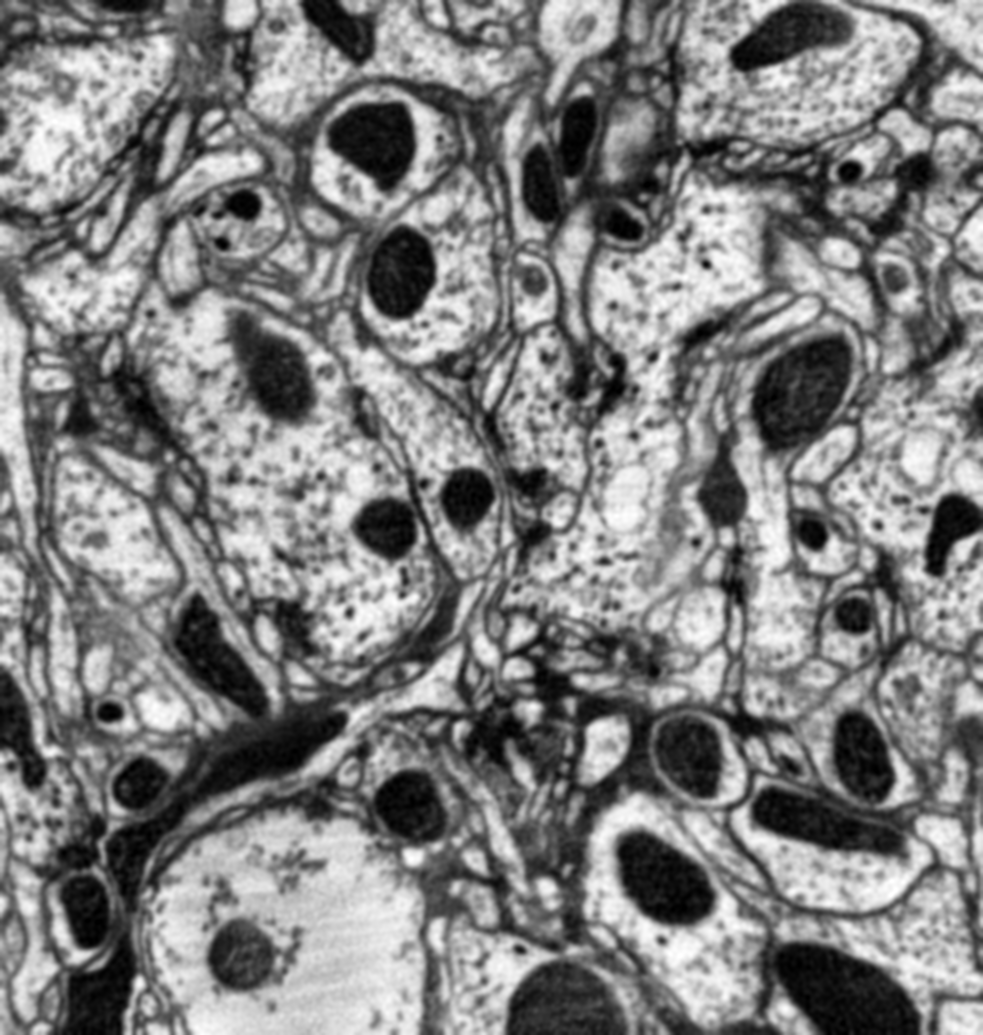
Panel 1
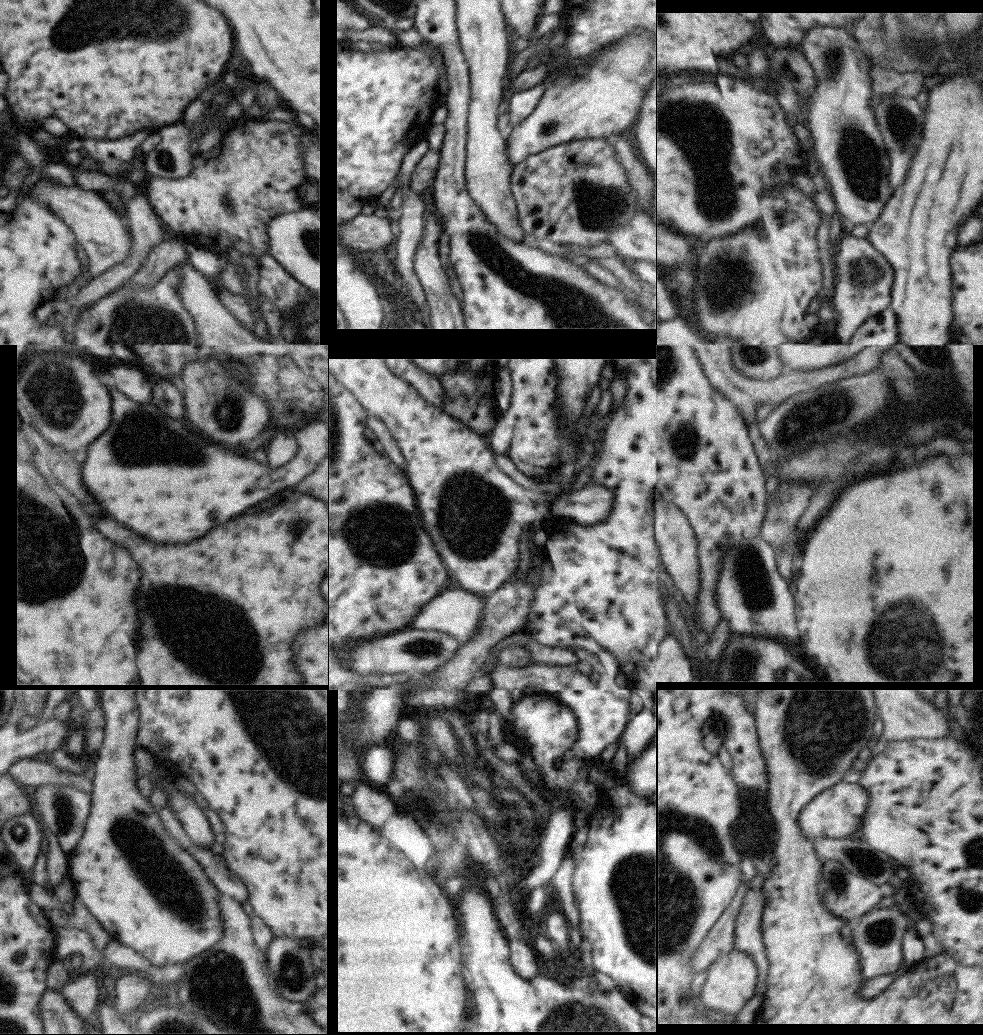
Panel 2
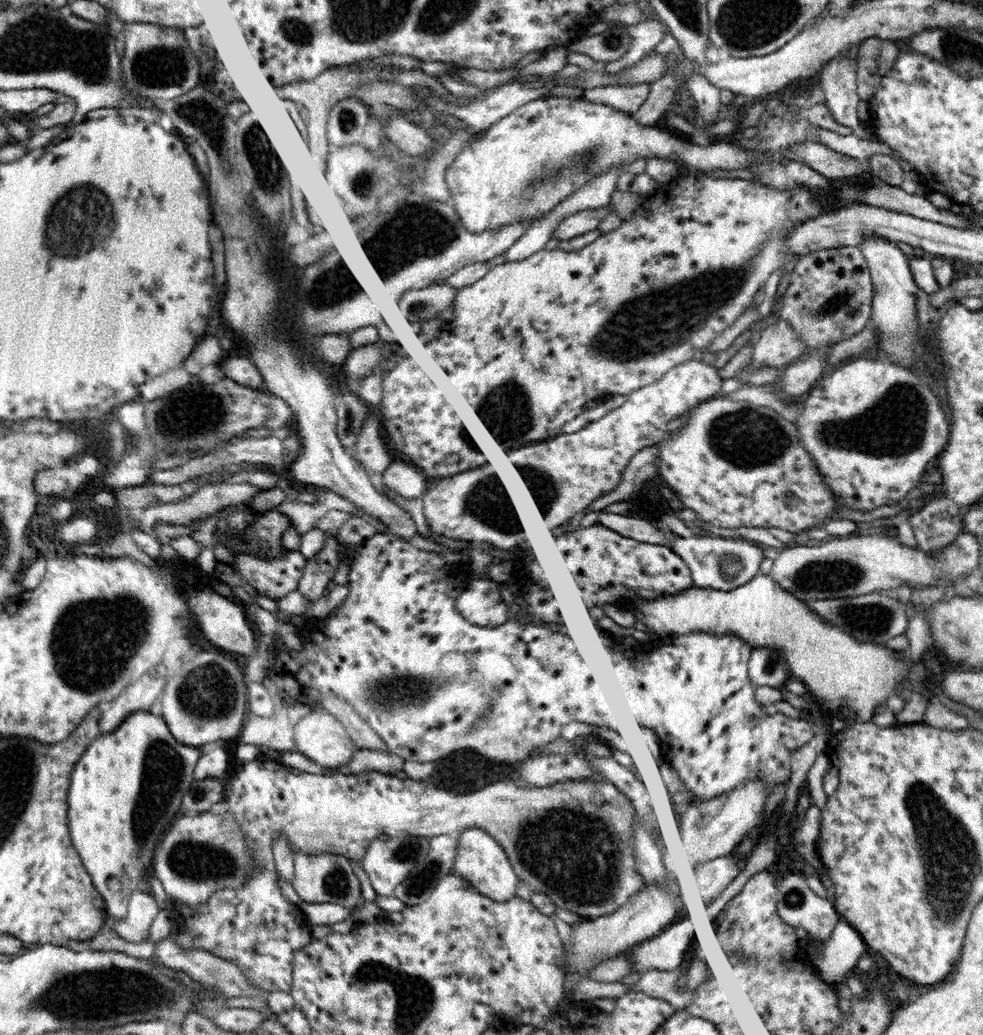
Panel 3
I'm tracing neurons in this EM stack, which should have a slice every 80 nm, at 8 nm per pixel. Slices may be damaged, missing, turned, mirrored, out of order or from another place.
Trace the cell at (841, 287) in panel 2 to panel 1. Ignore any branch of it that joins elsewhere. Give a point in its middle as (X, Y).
(535, 295)

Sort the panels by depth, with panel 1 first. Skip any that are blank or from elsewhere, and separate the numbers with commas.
1, 3, 2

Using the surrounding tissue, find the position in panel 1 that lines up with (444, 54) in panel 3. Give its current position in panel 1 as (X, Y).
(18, 624)

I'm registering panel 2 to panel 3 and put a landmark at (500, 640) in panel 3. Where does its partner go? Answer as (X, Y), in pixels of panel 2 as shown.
(617, 487)

